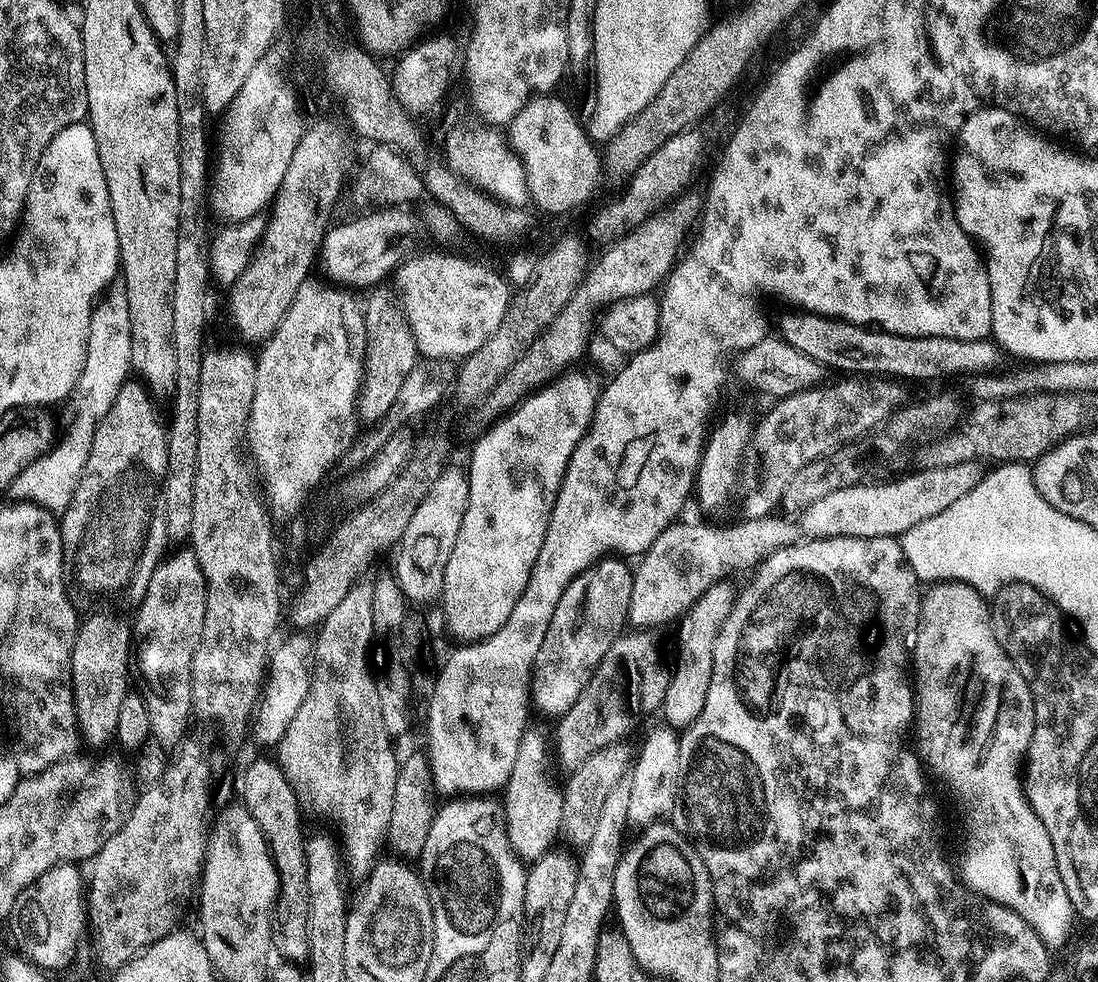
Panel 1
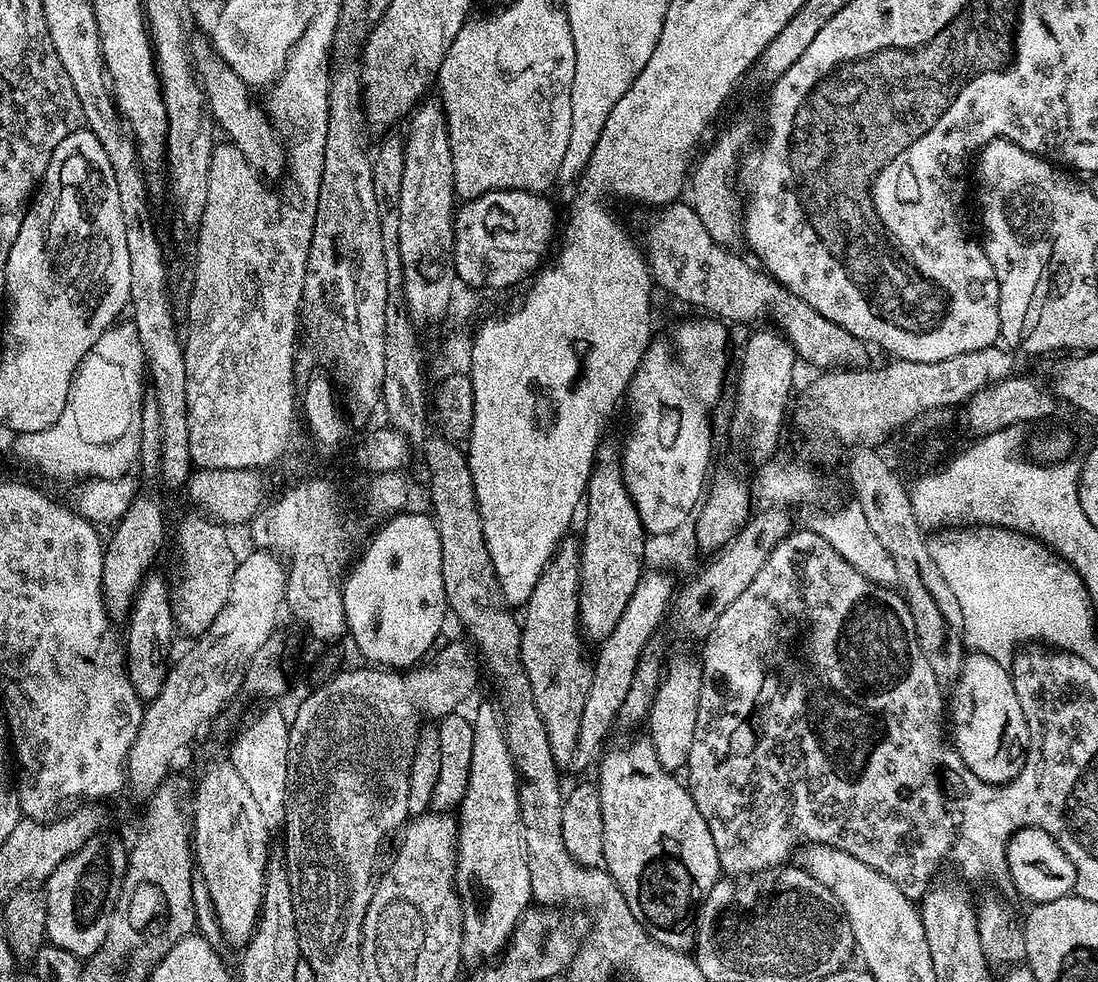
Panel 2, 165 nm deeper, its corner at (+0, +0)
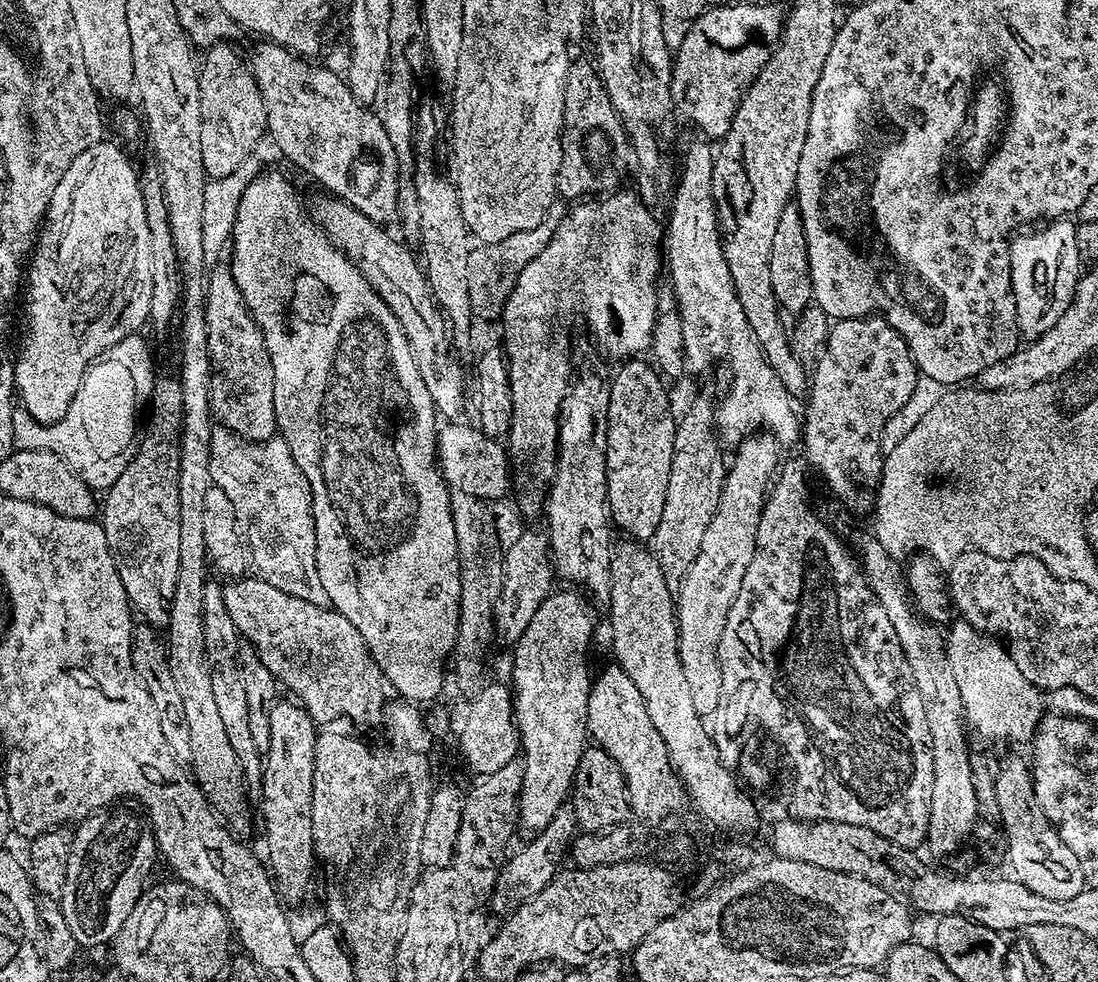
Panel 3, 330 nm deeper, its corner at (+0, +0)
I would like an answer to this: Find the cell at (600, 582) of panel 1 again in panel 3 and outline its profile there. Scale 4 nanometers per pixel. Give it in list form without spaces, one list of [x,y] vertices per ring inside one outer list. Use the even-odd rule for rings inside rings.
[[[629,358],[617,367],[620,369],[616,377],[611,377],[606,430],[608,515],[611,523],[624,531],[625,537],[637,542],[651,541],[654,530],[658,530],[658,522],[662,522],[678,423],[677,417],[672,417],[672,404],[668,401],[661,373],[645,360]]]

